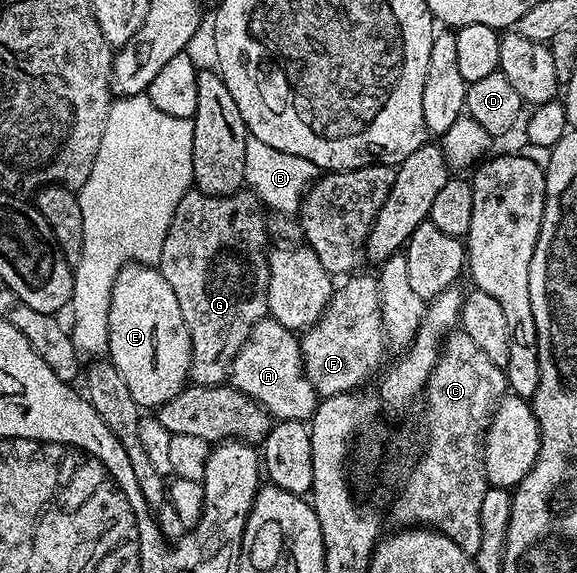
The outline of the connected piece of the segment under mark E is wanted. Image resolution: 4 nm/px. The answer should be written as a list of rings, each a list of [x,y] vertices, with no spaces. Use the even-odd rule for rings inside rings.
[[[129,263],[119,271],[115,279],[115,287],[111,291],[111,311],[109,312],[108,360],[119,375],[127,382],[131,390],[131,399],[142,410],[153,411],[158,405],[167,403],[167,399],[175,399],[190,380],[191,367],[191,335],[187,331],[187,323],[183,319],[183,311],[179,307],[179,299],[175,299],[175,291],[167,279],[163,279],[160,268],[153,269],[149,263]]]

